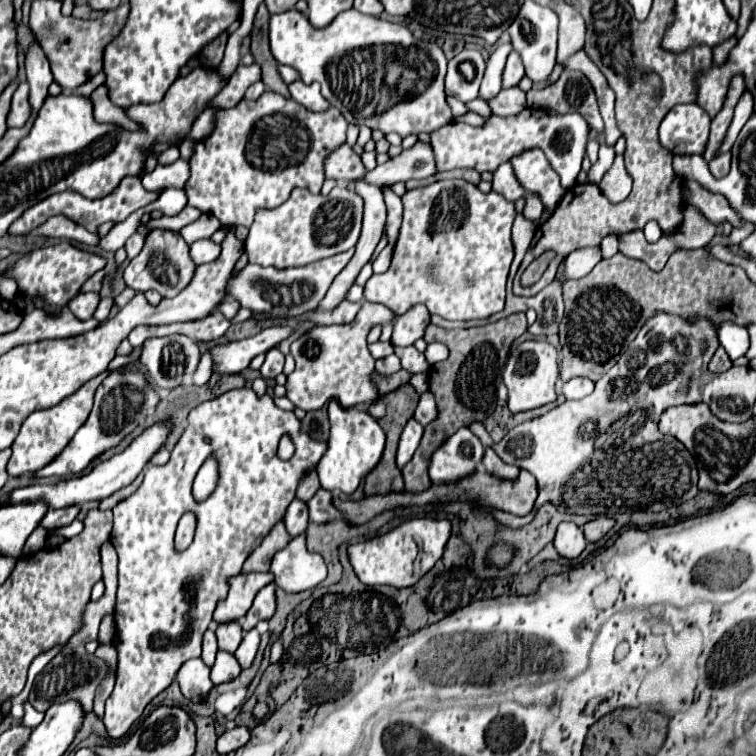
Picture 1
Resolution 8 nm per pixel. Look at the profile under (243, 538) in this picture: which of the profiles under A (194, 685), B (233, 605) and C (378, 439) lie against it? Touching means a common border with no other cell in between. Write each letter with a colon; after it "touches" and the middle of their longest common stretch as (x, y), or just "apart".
A: touches (184, 662)
B: touches (226, 594)
C: touches (322, 454)

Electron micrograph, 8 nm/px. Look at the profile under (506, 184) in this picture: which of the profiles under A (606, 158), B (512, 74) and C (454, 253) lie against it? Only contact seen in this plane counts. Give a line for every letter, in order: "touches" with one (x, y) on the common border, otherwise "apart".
A: apart
B: apart
C: touches (503, 196)

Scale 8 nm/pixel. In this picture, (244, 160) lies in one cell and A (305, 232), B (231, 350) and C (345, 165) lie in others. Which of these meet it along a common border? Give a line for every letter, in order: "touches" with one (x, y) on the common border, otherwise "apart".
A: touches (283, 201)
B: apart
C: touches (326, 156)

